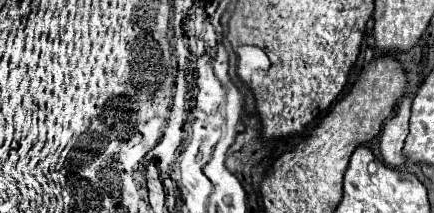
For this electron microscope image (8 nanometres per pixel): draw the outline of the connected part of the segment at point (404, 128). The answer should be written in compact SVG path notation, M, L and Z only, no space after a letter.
M405 95L399 101L397 113L393 119L389 119L383 127L383 135L381 135L381 161L387 167L401 167L403 163L407 163L405 157L401 157L401 149L403 149L403 141L409 133L409 115L411 115L411 95Z

